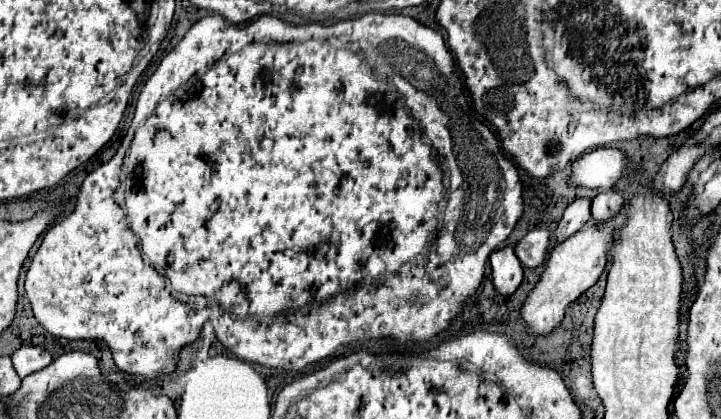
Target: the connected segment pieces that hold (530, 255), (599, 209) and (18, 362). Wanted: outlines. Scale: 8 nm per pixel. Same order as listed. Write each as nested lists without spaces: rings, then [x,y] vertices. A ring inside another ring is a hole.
[[[534,228],[516,244],[516,256],[526,268],[536,268],[546,262],[550,246],[550,230]]]
[[[604,190],[604,192],[598,192],[592,200],[592,218],[596,222],[604,222],[608,218],[612,218],[624,204],[626,200],[626,194],[620,192],[620,190]]]
[[[22,346],[12,354],[12,362],[18,376],[26,378],[28,374],[34,374],[46,368],[52,362],[52,356],[42,346]]]

